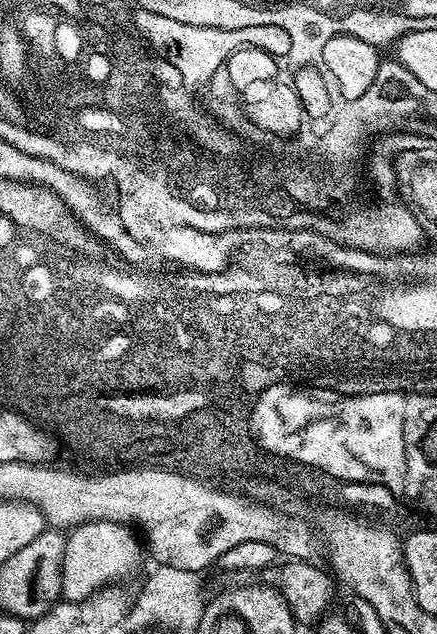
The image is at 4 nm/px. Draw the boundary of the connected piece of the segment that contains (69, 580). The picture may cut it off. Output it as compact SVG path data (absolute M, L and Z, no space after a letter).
M87 521L77 525L67 535L61 572L63 601L85 602L92 594L130 577L140 564L140 544L137 531L123 522Z

